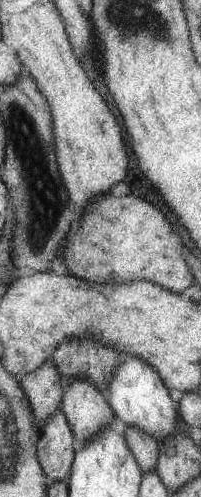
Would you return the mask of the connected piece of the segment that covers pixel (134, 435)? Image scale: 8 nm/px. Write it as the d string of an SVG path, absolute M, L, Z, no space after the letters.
M129 426L123 433L129 451L139 465L142 473L151 473L155 470L159 456L160 441L141 431L139 427Z

